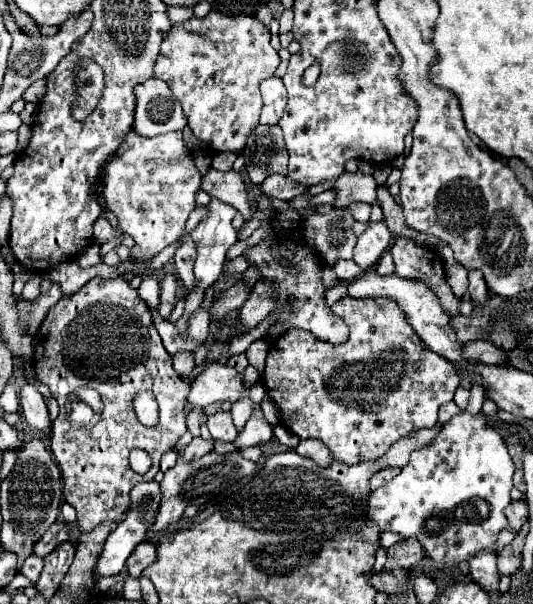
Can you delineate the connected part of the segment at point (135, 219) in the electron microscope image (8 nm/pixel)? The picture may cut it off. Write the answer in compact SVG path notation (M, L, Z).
M132 130L124 138L120 150L104 166L104 174L100 180L104 184L104 200L106 200L108 210L116 214L118 226L136 240L136 246L130 250L132 258L150 260L160 250L174 244L182 236L186 218L196 208L194 194L200 188L200 178L202 176L200 176L198 168L194 166L194 158L182 140L182 132L172 132L172 134L164 134L164 136L154 136L154 138L140 138Z

